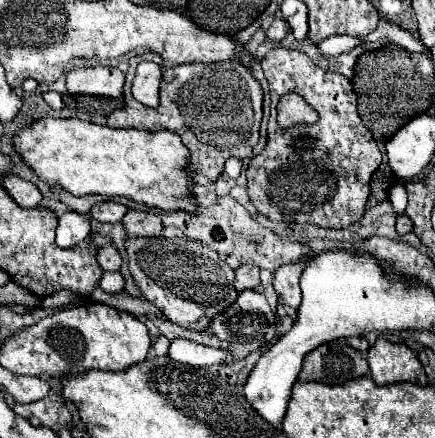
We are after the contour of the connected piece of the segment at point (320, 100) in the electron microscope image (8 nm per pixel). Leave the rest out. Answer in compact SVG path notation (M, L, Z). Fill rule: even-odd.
M288 48L270 50L262 60L262 70L270 82L272 116L268 124L268 144L246 168L248 196L252 204L274 222L310 222L324 228L346 228L360 220L370 194L370 178L380 166L382 154L358 116L350 80L344 80L342 74L322 70L306 54ZM284 92L300 94L318 112L320 122L312 126L280 128L276 122L276 104ZM302 130L306 136L314 138L324 152L328 152L332 176L300 176L300 162L288 162L288 144L298 148Z

